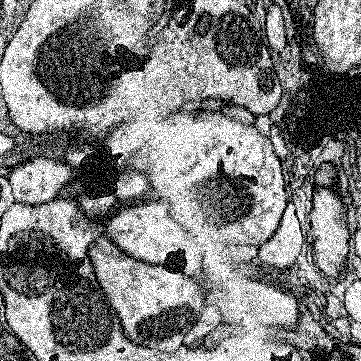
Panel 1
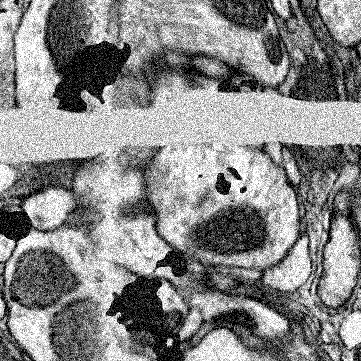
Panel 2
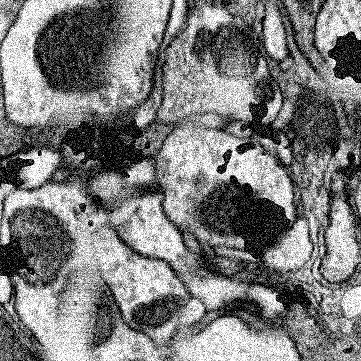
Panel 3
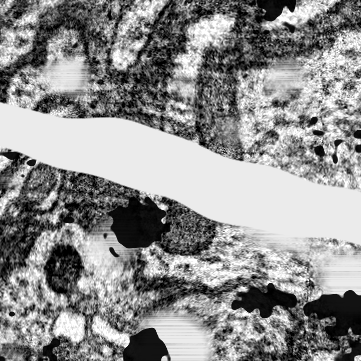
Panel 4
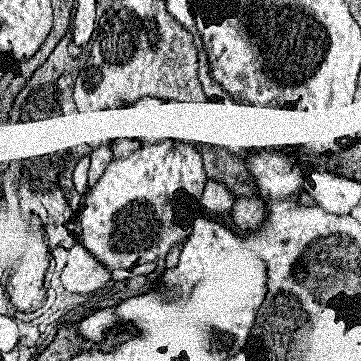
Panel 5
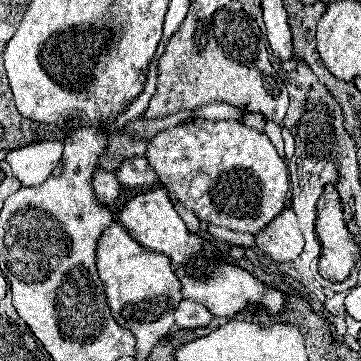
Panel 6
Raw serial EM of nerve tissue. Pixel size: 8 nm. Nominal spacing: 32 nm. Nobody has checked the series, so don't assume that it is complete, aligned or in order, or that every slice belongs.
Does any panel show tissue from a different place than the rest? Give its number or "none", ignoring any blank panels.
4

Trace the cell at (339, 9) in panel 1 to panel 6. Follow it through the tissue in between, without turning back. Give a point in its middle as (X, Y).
(346, 36)

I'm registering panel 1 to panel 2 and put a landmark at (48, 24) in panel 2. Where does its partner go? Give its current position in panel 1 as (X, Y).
(38, 60)

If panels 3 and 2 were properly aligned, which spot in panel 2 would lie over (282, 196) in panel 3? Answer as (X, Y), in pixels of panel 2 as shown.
(288, 214)

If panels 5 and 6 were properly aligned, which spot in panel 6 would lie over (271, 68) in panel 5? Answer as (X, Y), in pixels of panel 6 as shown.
(88, 80)

